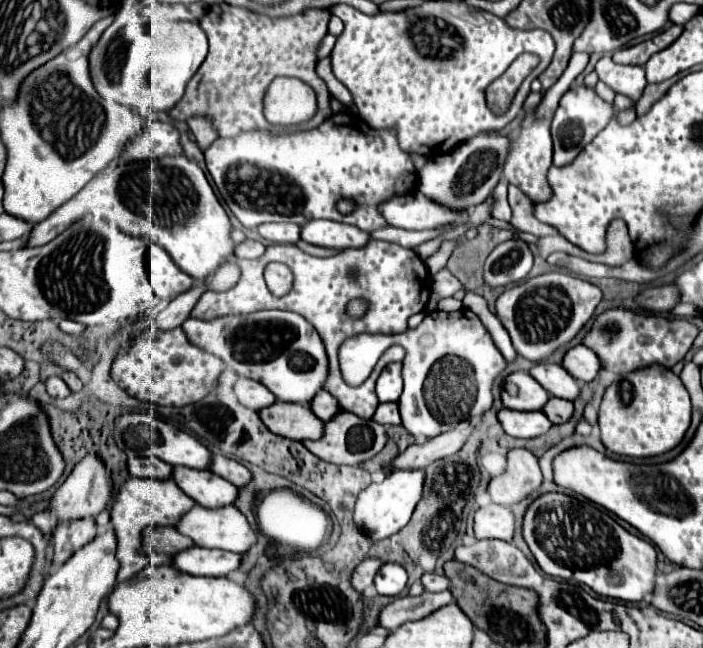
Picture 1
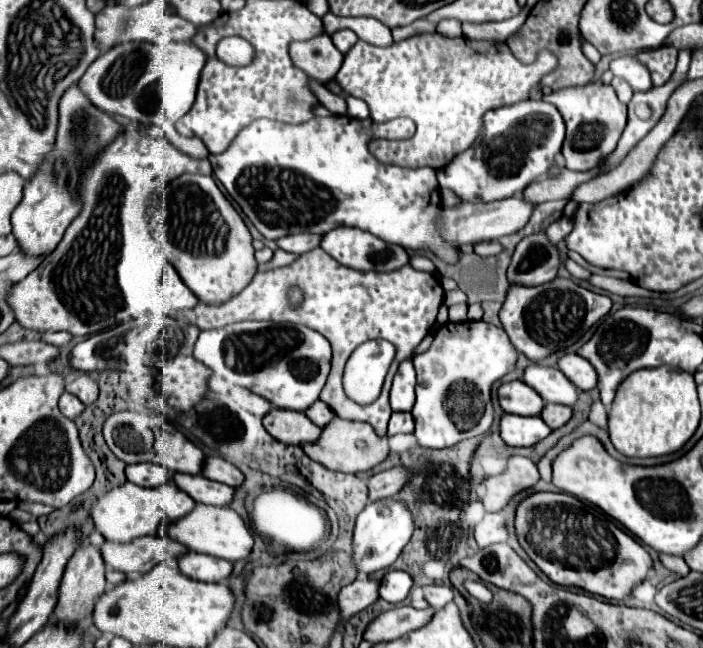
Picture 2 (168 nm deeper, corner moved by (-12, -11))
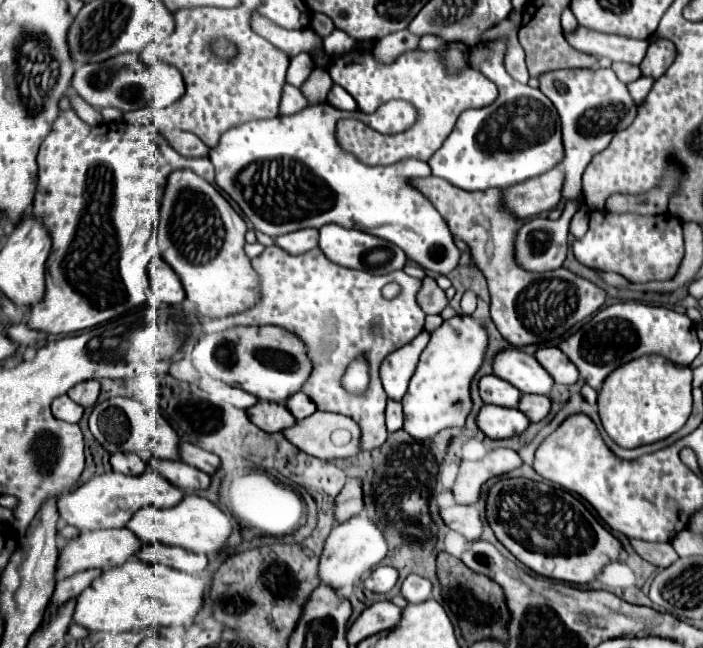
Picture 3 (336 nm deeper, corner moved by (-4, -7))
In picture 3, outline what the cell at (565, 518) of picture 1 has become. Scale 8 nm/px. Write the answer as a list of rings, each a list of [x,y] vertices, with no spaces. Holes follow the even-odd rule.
[[[500,477],[486,497],[486,519],[496,539],[534,573],[566,581],[588,583],[608,561],[618,561],[622,545],[606,531],[576,495],[562,487],[536,483],[526,477]]]

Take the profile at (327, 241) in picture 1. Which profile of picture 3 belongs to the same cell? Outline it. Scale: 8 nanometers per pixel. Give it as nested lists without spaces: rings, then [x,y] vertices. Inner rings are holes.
[[[324,225],[320,229],[320,245],[318,247],[322,249],[322,253],[332,263],[338,263],[338,265],[344,265],[344,267],[350,267],[350,269],[360,269],[360,271],[366,271],[366,273],[372,273],[372,275],[386,275],[386,273],[398,271],[406,265],[404,251],[400,247],[396,247],[394,243],[372,237],[364,231],[344,229],[340,225]]]

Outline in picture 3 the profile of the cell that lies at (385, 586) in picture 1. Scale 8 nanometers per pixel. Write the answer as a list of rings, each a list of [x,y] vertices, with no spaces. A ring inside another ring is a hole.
[[[378,565],[368,579],[364,581],[364,587],[374,591],[374,593],[388,593],[398,581],[398,571],[394,567],[382,567]]]

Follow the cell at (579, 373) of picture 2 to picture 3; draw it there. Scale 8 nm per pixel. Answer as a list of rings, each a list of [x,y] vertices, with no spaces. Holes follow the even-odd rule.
[[[540,347],[534,357],[556,383],[572,385],[578,381],[578,369],[558,347]]]

